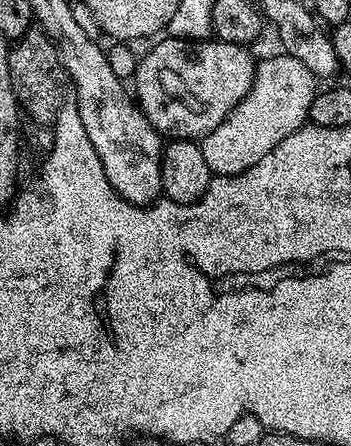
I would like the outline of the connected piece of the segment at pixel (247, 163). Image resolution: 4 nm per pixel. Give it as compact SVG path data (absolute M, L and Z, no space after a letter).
M278 55L256 63L249 94L245 94L243 101L227 115L221 126L217 126L217 130L202 137L205 162L209 162L214 175L240 176L245 170L257 166L257 162L277 146L277 142L285 142L289 134L308 123L311 103L317 95L317 78L292 56Z

